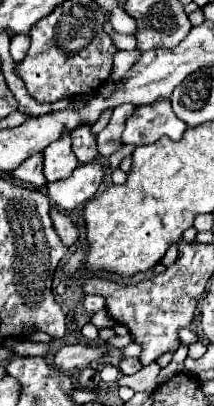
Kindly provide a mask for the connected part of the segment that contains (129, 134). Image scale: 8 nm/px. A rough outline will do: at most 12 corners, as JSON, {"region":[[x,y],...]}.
{"region":[[170,101],[136,107],[122,141],[136,147],[164,135],[180,141],[186,123]]}

